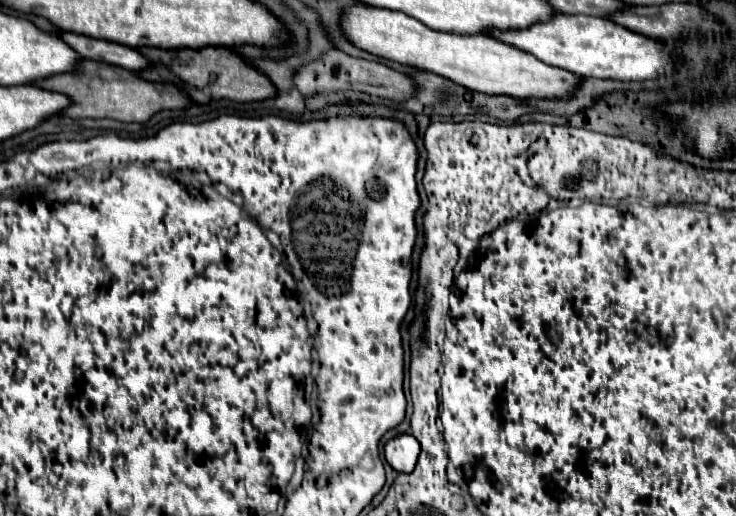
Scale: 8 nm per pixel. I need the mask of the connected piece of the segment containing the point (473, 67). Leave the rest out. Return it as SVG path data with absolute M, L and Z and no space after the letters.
M351 6L343 18L343 30L355 46L375 56L441 74L461 86L485 94L507 94L521 100L569 100L583 82L581 76L543 64L529 52L493 40L491 36L453 36L449 32L433 30L403 12L385 8Z

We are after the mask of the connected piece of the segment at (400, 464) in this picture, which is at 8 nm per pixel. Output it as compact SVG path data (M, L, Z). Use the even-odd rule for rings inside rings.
M399 434L385 444L385 458L397 472L411 472L419 456L419 442L413 434Z

